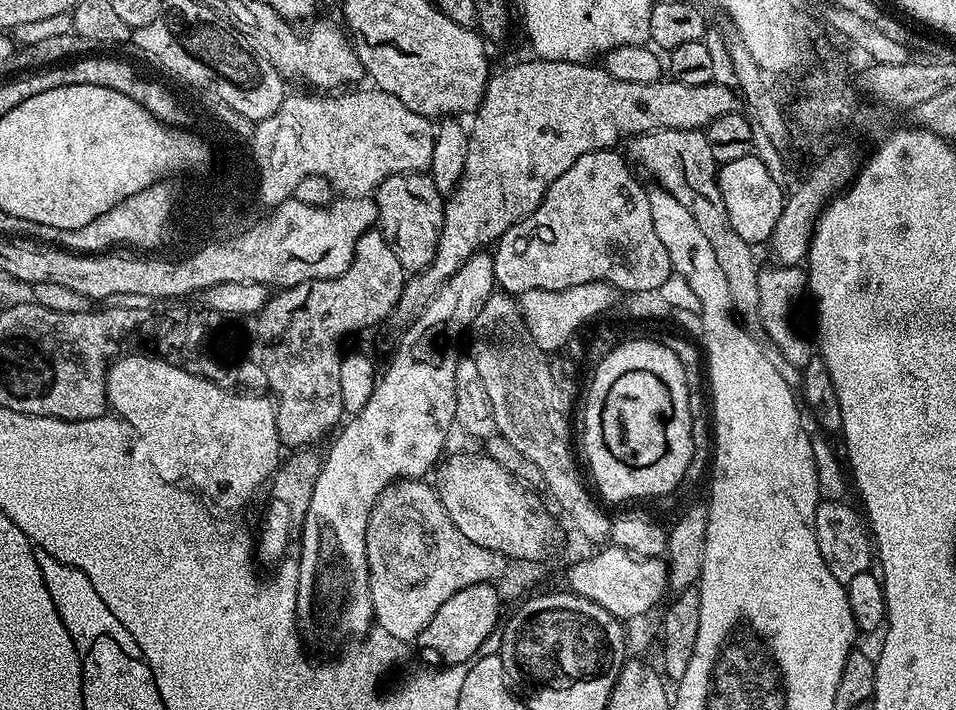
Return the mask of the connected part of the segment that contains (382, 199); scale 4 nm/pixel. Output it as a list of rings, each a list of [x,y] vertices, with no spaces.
[[[424,172],[394,174],[378,185],[374,201],[379,231],[383,232],[405,273],[423,272],[436,253],[446,207],[445,197],[434,186],[431,175]]]

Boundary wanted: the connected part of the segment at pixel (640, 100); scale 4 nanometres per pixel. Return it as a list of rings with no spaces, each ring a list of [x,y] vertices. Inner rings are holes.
[[[531,59],[524,60],[521,64],[516,64],[513,68],[508,68],[505,72],[498,73],[497,76],[495,73],[489,79],[488,88],[484,91],[484,100],[471,117],[471,120],[473,120],[472,128],[470,124],[470,131],[468,132],[468,153],[466,154],[464,174],[502,174],[502,172],[516,172],[518,176],[524,176],[524,182],[540,182],[540,192],[544,196],[548,193],[548,188],[554,181],[563,172],[570,170],[570,166],[574,166],[574,162],[578,162],[578,158],[582,158],[582,154],[615,149],[617,147],[616,143],[620,139],[623,141],[625,138],[641,136],[643,132],[654,132],[657,128],[695,128],[697,130],[704,130],[722,114],[737,111],[738,108],[738,104],[736,104],[737,93],[731,87],[728,89],[726,85],[720,84],[721,82],[703,84],[702,86],[686,86],[686,82],[678,82],[675,78],[659,78],[654,82],[628,82],[616,78],[604,66],[592,68],[596,66],[588,62],[575,64],[574,62],[562,62],[561,60]]]

